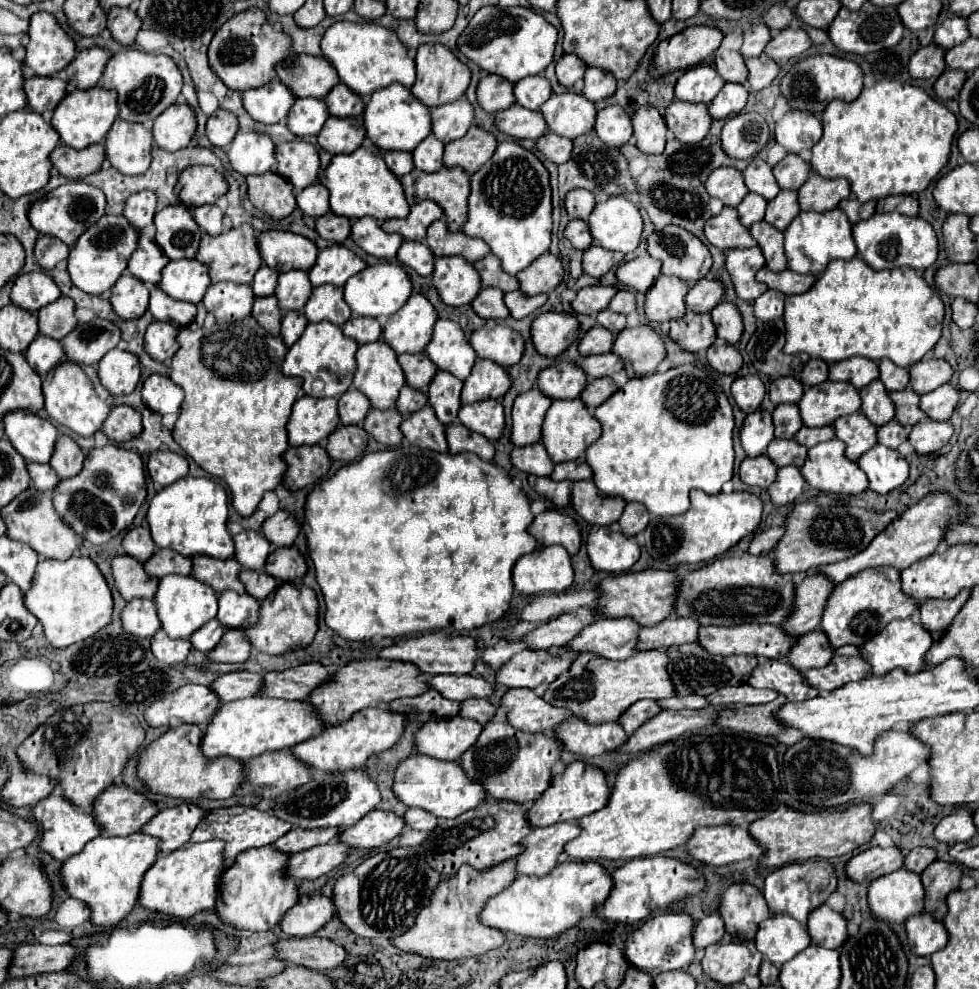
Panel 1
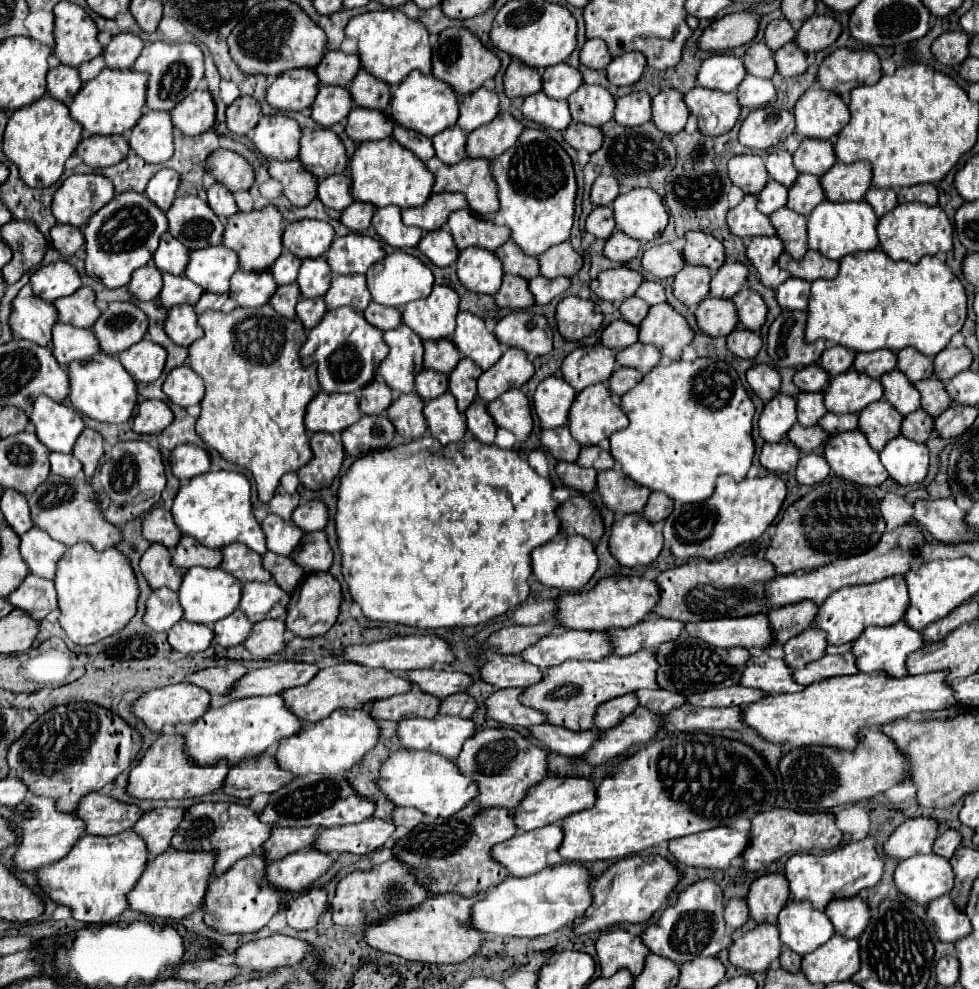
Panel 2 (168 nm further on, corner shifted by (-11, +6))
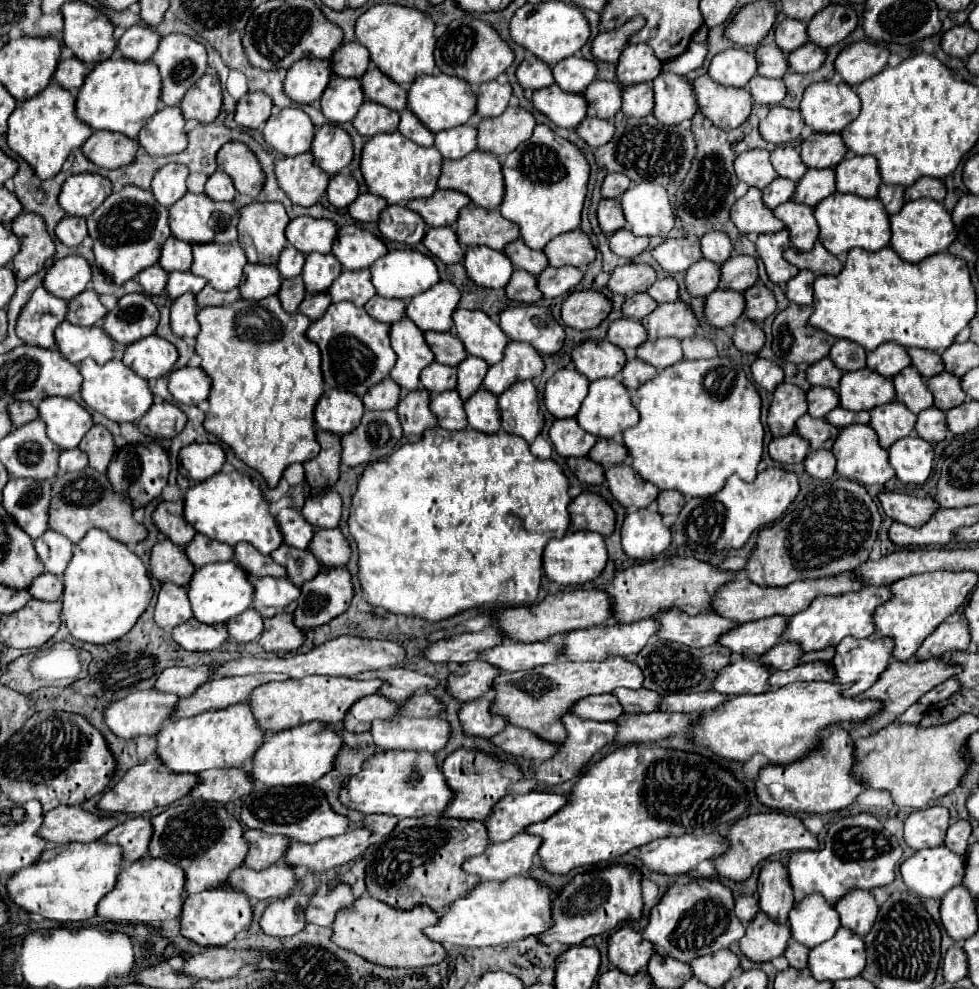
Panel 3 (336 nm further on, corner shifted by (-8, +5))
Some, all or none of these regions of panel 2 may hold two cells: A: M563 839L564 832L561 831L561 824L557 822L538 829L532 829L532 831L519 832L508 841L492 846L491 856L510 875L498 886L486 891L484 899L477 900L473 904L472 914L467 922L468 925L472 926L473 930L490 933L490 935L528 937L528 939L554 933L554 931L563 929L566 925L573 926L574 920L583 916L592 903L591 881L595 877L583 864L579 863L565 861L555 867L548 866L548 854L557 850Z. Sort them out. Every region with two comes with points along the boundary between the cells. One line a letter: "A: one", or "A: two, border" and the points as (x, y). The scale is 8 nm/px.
A: two, border (549, 866), (545, 866), (541, 870), (526, 876), (510, 875)

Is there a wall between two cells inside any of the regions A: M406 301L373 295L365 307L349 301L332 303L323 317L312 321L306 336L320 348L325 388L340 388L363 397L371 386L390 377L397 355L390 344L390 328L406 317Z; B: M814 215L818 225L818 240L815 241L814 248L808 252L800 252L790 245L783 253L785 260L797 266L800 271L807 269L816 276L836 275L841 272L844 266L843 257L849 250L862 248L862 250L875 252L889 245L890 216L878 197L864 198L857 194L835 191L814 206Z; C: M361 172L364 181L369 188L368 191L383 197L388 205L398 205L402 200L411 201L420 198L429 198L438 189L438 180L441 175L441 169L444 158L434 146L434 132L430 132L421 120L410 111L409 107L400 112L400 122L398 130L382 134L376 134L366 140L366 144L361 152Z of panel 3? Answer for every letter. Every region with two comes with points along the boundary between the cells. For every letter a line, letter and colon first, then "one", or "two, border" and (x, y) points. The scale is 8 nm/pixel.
A: two, border (365, 307), (365, 311), (374, 319), (391, 324)
B: two, border (818, 238), (823, 246), (842, 258)
C: two, border (397, 130), (406, 138), (420, 145), (433, 145)

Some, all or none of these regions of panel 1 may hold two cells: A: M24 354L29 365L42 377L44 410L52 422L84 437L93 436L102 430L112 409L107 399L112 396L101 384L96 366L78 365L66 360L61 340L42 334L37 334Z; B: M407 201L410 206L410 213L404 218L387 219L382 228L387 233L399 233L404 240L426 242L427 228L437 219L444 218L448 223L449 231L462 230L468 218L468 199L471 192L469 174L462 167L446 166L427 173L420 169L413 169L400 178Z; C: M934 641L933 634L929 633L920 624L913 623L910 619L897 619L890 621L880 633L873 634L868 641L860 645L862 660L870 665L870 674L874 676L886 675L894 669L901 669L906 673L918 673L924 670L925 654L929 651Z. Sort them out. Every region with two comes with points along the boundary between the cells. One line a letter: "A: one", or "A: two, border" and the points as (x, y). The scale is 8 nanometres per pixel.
A: two, border (65, 360), (57, 364), (42, 378)
B: two, border (410, 206), (428, 197), (442, 209), (444, 217)
C: one

